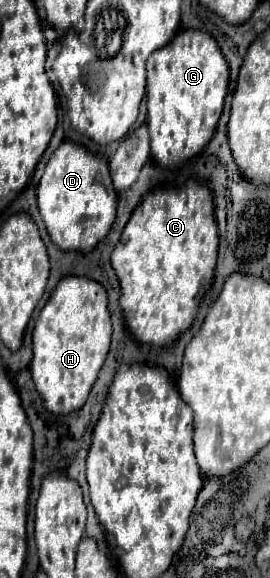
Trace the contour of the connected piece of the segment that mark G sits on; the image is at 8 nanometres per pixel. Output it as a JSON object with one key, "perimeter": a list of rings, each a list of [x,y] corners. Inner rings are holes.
{"perimeter":[[[199,29],[179,31],[175,39],[155,51],[147,61],[147,127],[151,137],[151,157],[163,167],[175,167],[197,155],[213,137],[223,111],[229,85],[229,65],[219,51],[219,43]]]}

